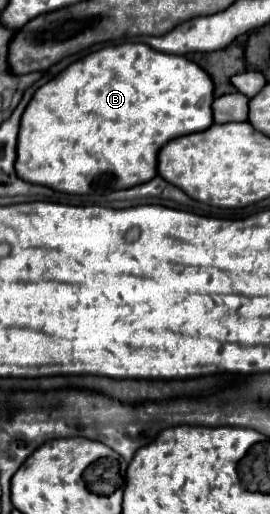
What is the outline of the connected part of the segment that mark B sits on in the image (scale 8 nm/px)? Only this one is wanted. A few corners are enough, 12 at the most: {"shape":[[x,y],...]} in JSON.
{"shape":[[144,43],[36,89],[16,175],[106,195],[212,125],[212,79]]}

